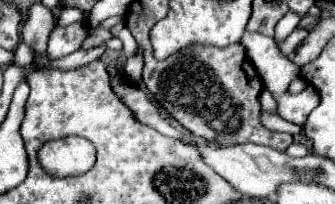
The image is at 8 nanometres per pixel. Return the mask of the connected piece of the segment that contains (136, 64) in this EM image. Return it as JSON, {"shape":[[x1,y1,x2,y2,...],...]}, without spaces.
{"shape":[[138,49,138,57,132,57,126,61,126,79,130,83,140,83,142,79,142,49]]}

